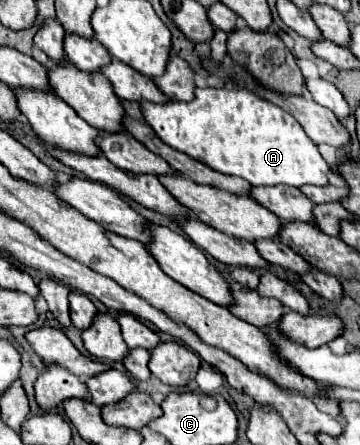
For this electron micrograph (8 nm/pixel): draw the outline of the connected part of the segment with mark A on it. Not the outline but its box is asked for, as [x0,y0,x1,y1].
[140,88,330,188]

